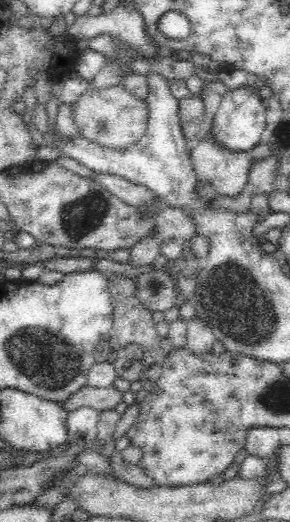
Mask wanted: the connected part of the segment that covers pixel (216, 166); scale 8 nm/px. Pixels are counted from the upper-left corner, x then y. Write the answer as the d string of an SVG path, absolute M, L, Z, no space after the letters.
M211 129L189 156L197 181L210 184L220 196L236 197L246 187L251 166L249 152L234 152L218 145Z

